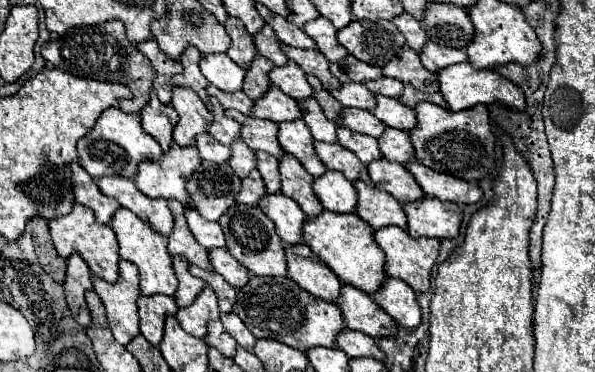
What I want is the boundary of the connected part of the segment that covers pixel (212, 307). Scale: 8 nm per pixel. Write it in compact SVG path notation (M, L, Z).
M204 287L204 291L196 297L196 301L176 313L178 323L182 329L198 339L206 339L208 335L208 321L218 319L220 309L218 309L218 297L212 291L212 287Z

